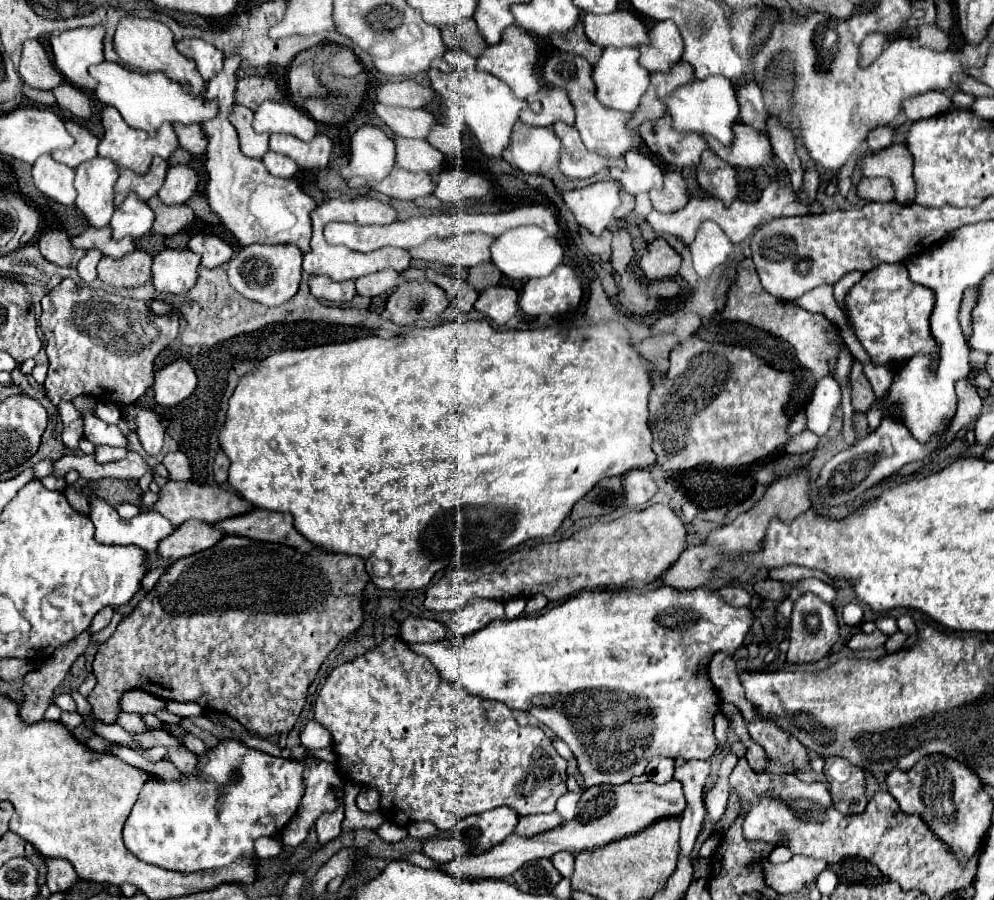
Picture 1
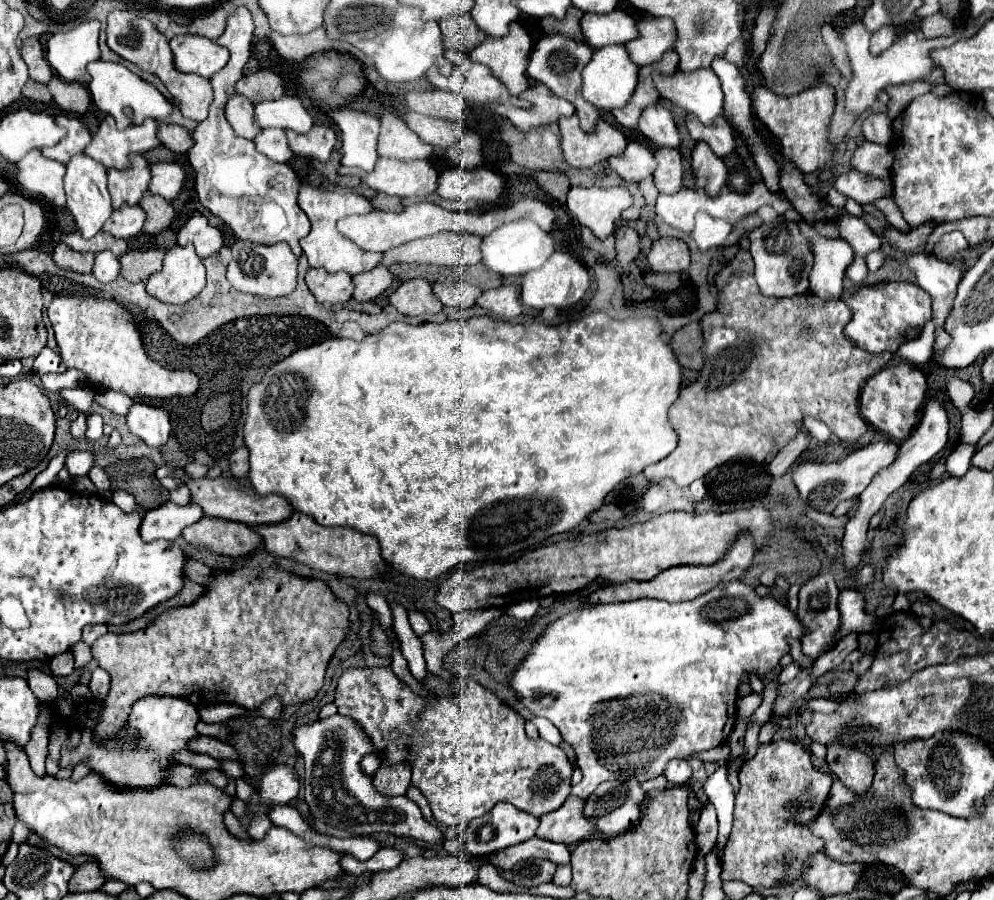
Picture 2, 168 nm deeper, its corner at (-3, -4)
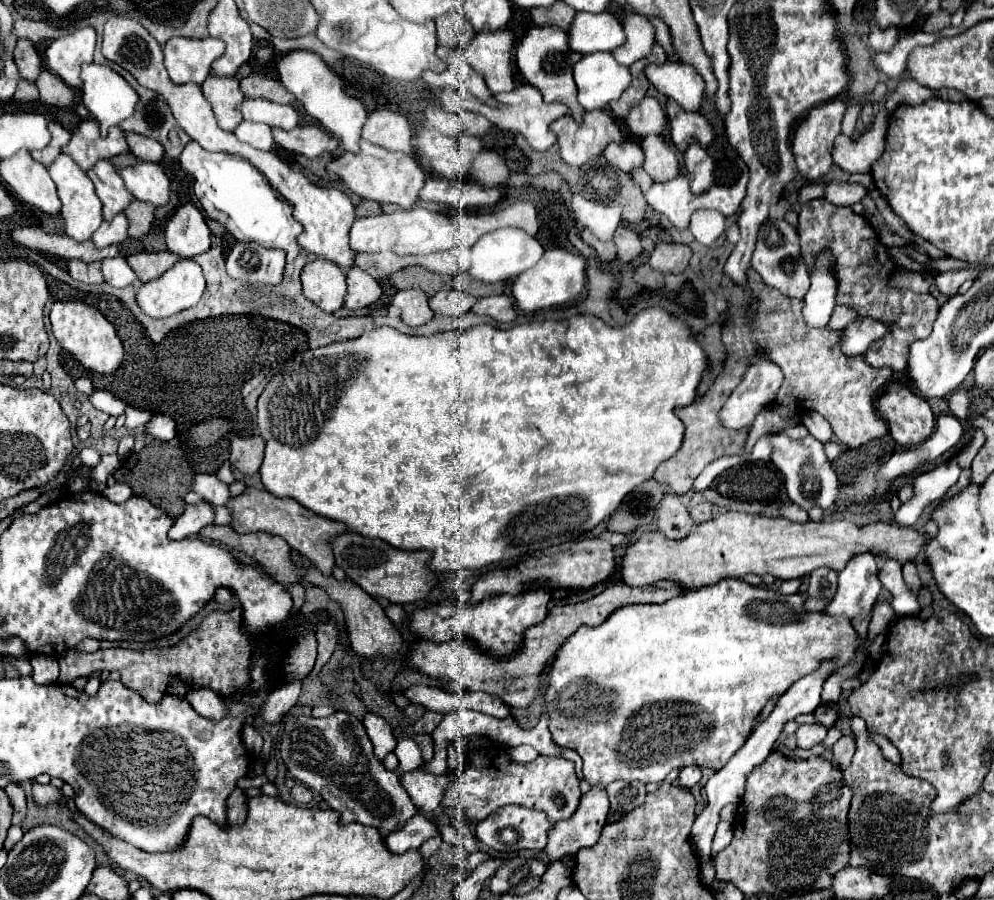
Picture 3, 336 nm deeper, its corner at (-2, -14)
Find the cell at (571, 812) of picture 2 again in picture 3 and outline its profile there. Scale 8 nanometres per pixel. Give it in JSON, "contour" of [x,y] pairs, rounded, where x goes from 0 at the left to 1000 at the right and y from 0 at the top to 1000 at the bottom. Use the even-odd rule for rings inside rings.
{"contour":[[[595,876],[593,880],[589,880],[585,884],[585,891],[582,891],[582,898],[578,900],[578,904],[572,911],[564,911],[564,913],[560,913],[556,918],[556,922],[552,924],[552,936],[544,944],[542,956],[548,958],[548,960],[554,960],[554,958],[564,956],[566,951],[578,949],[582,942],[597,940],[603,933],[603,927],[605,927],[605,922],[607,922],[607,918],[611,913],[611,902],[613,902],[613,889],[611,889],[611,880],[609,878]]]}

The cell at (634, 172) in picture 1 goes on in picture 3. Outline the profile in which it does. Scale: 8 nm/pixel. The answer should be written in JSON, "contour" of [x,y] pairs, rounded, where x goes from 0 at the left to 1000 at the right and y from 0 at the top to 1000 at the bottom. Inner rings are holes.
{"contour":[[[629,156],[625,160],[613,160],[607,167],[607,173],[613,182],[621,184],[627,191],[635,191],[637,187],[647,182],[647,169],[645,162],[639,156]]]}

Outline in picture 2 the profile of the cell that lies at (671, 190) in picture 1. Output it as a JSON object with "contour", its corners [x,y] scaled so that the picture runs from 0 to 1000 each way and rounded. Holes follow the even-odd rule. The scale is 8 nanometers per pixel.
{"contour":[[[660,164],[662,187],[658,191],[658,207],[664,216],[678,216],[686,209],[686,176],[676,164]]]}

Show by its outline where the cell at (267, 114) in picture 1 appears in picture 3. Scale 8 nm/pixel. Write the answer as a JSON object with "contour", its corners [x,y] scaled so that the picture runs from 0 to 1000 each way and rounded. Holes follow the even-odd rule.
{"contour":[[[246,109],[238,122],[242,122],[244,131],[255,136],[265,136],[271,140],[279,140],[285,144],[293,144],[301,138],[299,124],[291,116],[279,116],[267,109]]]}

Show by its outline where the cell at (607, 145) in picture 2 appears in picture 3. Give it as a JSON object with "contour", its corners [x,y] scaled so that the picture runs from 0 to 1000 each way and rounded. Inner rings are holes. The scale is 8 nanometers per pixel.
{"contour":[[[609,122],[587,127],[587,136],[578,136],[572,127],[554,138],[564,162],[564,176],[574,184],[587,184],[601,176],[613,158],[627,158],[627,149]]]}

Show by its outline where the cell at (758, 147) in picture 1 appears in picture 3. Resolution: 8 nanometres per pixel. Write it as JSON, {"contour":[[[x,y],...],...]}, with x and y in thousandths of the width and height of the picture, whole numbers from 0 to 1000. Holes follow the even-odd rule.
{"contour":[[[675,109],[669,116],[671,136],[673,136],[673,149],[675,158],[681,167],[689,167],[693,162],[693,156],[699,153],[707,164],[711,164],[717,158],[717,142],[703,124],[691,124]]]}

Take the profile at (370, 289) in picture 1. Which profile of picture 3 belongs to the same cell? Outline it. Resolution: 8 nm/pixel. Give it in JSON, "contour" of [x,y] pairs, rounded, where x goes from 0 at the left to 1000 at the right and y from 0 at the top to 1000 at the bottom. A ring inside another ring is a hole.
{"contour":[[[355,296],[349,304],[349,329],[347,329],[347,340],[357,344],[357,342],[367,342],[381,333],[383,329],[383,318],[379,316],[377,309]]]}

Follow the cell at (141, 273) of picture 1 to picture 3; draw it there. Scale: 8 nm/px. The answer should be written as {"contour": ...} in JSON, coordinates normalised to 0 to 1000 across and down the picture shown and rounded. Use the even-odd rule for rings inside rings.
{"contour":[[[166,278],[166,280],[140,280],[140,282],[132,282],[128,287],[128,291],[134,298],[134,302],[138,304],[140,313],[150,313],[154,309],[160,309],[178,289],[180,289],[180,284],[170,278]]]}

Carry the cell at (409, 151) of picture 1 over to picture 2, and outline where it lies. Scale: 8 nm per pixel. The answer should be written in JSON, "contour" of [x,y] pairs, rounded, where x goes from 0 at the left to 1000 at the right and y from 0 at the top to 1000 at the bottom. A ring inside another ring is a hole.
{"contour":[[[386,127],[382,136],[384,136],[384,147],[380,158],[382,173],[404,180],[433,178],[433,173],[437,171],[437,162],[423,156],[419,147],[412,147],[412,142],[408,142],[404,131],[396,127]]]}

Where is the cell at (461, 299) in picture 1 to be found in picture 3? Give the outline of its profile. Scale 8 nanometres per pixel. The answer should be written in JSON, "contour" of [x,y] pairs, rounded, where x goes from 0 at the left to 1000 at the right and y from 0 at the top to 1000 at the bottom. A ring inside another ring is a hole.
{"contour":[[[446,322],[432,331],[432,342],[446,351],[464,351],[474,344],[478,331],[464,322]]]}

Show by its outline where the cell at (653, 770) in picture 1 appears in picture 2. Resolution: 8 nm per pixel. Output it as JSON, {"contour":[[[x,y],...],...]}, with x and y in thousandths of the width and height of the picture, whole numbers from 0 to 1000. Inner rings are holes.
{"contour":[[[674,844],[670,856],[668,856],[668,862],[674,871],[680,871],[680,873],[688,873],[692,867],[694,867],[694,851],[690,844]]]}

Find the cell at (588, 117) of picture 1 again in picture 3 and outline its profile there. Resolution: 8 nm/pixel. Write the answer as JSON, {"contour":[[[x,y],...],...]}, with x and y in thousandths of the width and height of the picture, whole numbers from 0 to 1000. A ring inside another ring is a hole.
{"contour":[[[534,29],[530,38],[524,42],[524,47],[518,53],[518,69],[526,87],[536,93],[544,104],[548,113],[566,113],[572,118],[572,127],[578,133],[585,133],[589,122],[580,113],[580,96],[576,89],[576,73],[585,62],[580,58],[572,56],[570,38],[562,33],[560,29]]]}

